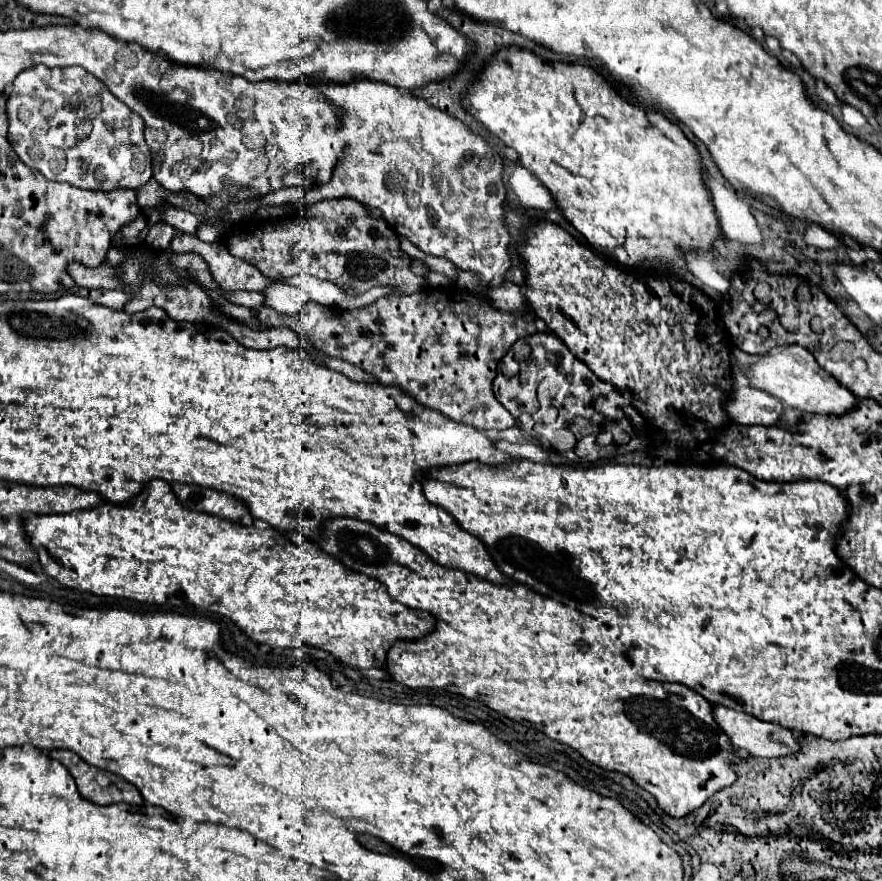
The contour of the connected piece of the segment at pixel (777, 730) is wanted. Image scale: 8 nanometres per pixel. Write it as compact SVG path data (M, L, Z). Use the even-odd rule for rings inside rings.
M722 704L712 706L712 718L716 720L716 724L720 724L720 730L728 736L728 740L732 740L732 746L736 750L746 750L752 756L778 758L778 756L794 754L802 748L802 744L794 738L794 734L790 730L780 728L780 726L766 722L766 720L758 720L754 716L748 716L746 712L736 712L732 708L724 708Z

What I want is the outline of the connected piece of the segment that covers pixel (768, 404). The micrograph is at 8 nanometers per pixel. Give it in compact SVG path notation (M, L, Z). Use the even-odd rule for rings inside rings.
M734 386L732 392L734 394L732 404L728 404L728 416L732 416L734 424L772 426L778 422L784 408L780 400L750 386Z

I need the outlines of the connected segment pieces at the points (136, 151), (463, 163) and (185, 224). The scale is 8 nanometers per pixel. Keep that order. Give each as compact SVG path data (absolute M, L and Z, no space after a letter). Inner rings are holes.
M26 68L6 88L6 96L8 142L26 166L42 172L48 180L68 182L76 188L108 192L116 188L136 190L152 178L150 148L144 140L144 120L134 114L124 102L120 102L100 80L96 80L84 68Z
M308 76L296 82L316 88L328 104L338 110L340 124L336 136L344 138L348 144L348 152L344 152L336 164L330 182L308 190L304 198L308 206L330 198L354 198L364 206L376 206L388 226L422 252L446 258L462 270L480 274L484 290L504 282L504 274L510 268L510 234L504 224L502 208L506 200L506 184L502 180L504 164L482 136L470 132L458 118L390 84L372 84L372 80L360 80L360 84L320 84Z
M174 206L164 208L164 222L178 228L180 232L186 232L186 234L196 234L196 228L200 224L200 220L194 214L174 208Z

